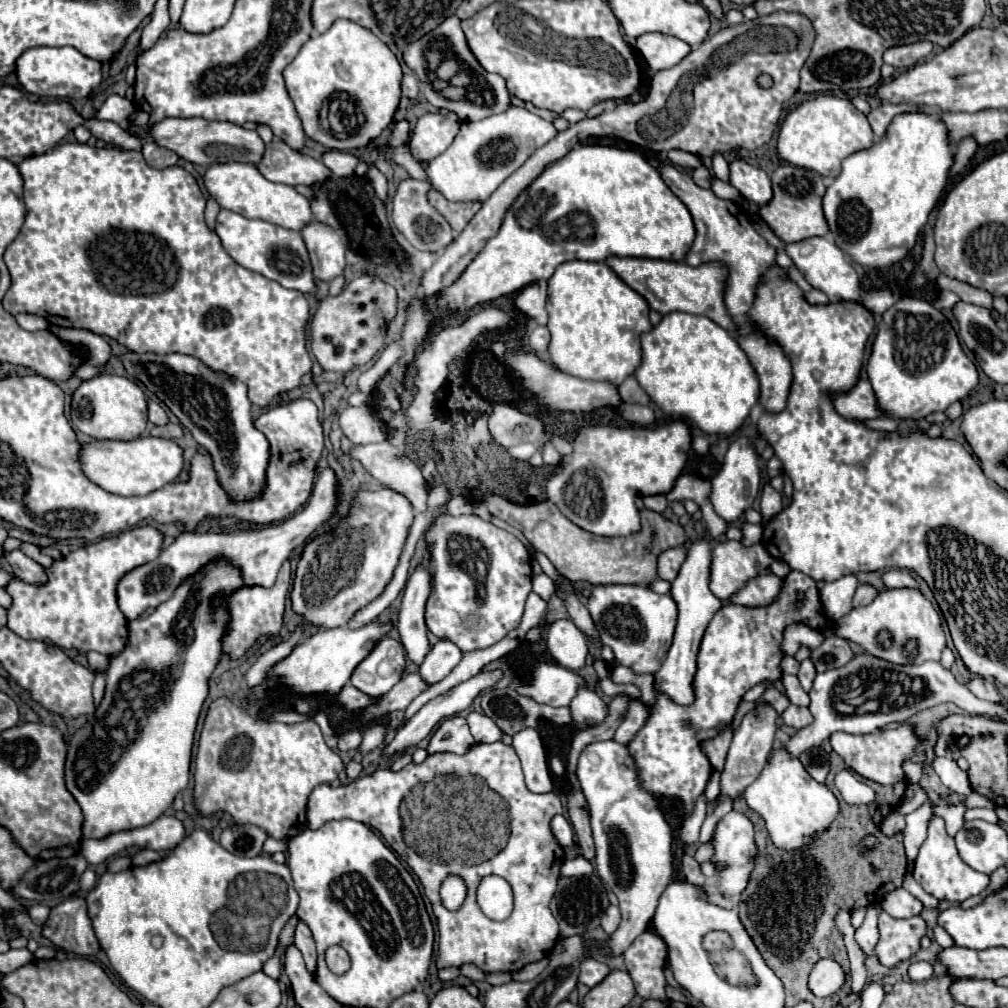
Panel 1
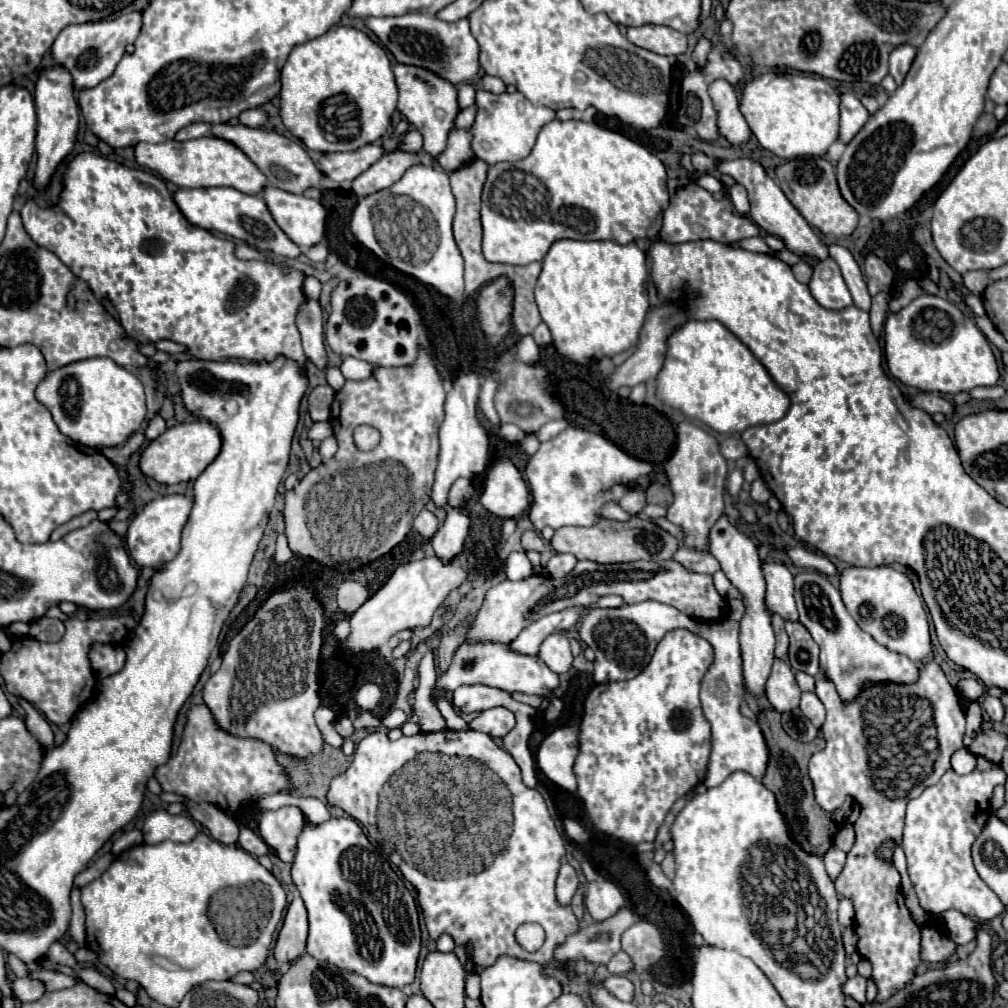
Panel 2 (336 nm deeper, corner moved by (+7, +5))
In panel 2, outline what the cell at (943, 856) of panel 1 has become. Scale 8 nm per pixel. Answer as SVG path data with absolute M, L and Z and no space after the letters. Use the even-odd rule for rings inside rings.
M999 768L987 772L973 770L965 776L947 770L935 786L923 790L919 798L913 798L907 804L901 848L907 856L909 878L925 912L941 914L953 908L981 922L1005 912L999 896L979 878L971 858L971 846L991 814L989 800L993 788L1005 784L1005 778L1007 774Z

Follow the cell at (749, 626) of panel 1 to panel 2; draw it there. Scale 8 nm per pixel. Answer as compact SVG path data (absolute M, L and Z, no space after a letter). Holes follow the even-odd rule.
M671 630L657 644L649 666L627 682L597 684L585 698L585 712L579 726L579 754L575 758L577 796L585 806L585 816L597 832L613 836L625 844L653 842L659 826L677 798L703 782L709 762L709 722L701 712L699 686L711 666L713 648L707 640L689 630Z

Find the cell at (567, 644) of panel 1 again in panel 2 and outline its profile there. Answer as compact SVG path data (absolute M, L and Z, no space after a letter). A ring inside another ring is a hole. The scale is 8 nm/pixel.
M551 634L543 640L541 650L539 650L539 658L557 674L563 674L571 668L573 662L573 654L571 654L571 646L569 640L565 638L565 634Z

